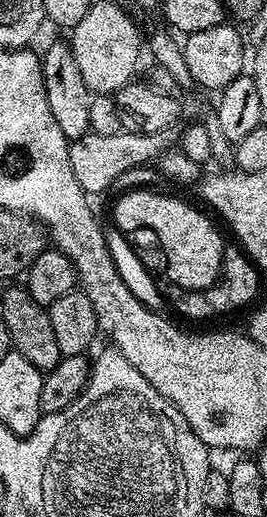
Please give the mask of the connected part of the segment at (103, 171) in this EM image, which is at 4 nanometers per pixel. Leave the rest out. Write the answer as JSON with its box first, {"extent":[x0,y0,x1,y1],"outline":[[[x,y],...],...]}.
{"extent":[69,129,173,195],"outline":[[[162,129],[156,133],[128,133],[126,131],[117,135],[97,135],[89,132],[81,139],[69,144],[69,163],[73,167],[73,175],[77,175],[77,183],[81,183],[83,192],[88,195],[94,193],[107,193],[111,188],[113,179],[129,167],[137,167],[154,162],[168,152],[173,145],[171,129]]]}

